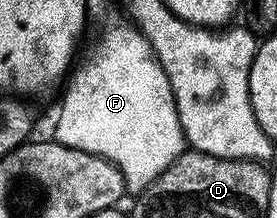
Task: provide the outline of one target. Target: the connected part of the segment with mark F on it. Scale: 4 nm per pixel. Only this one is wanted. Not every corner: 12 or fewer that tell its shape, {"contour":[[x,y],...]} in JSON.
{"contour":[[106,24],[54,139],[146,190],[184,152],[146,36]]}

